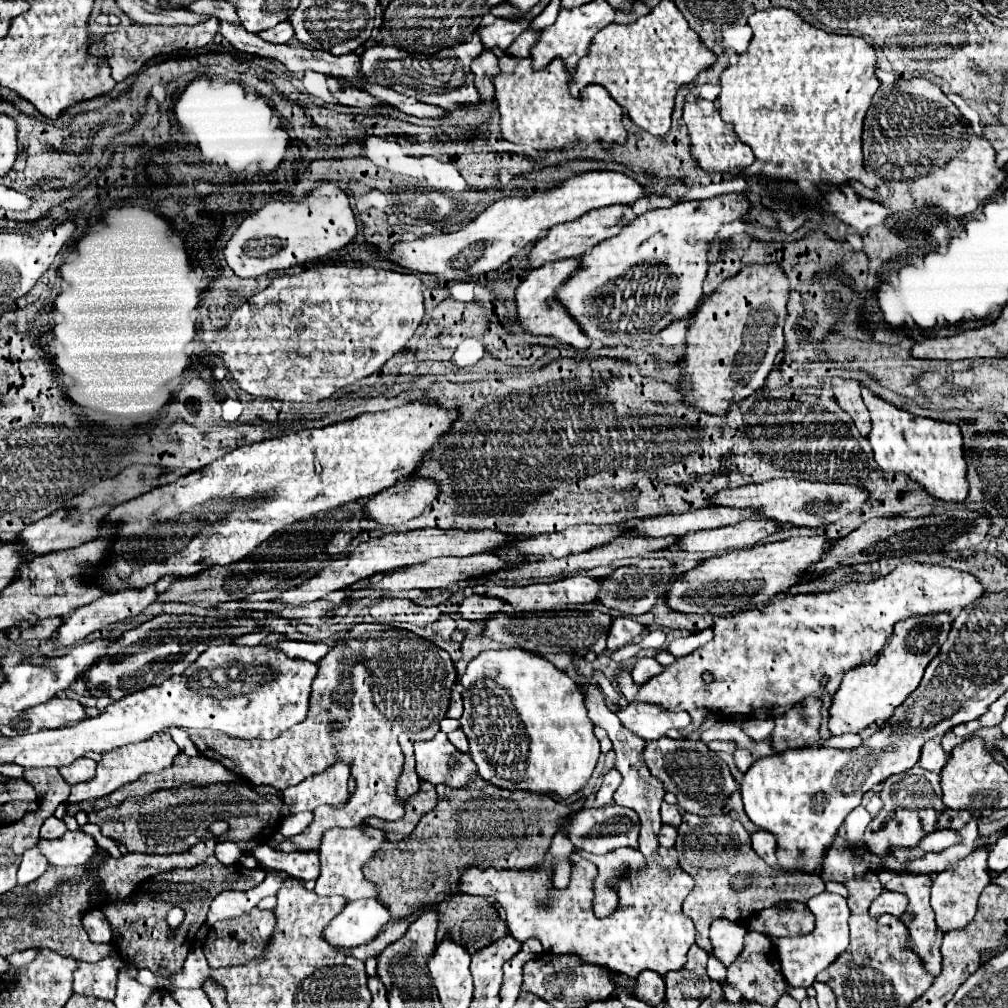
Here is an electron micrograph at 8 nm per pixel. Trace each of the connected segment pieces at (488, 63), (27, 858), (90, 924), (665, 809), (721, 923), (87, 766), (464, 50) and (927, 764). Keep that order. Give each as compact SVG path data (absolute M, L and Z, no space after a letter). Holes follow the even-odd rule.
M487 53L487 55L479 55L479 59L475 59L475 63L471 65L471 71L473 71L473 85L479 93L479 99L485 103L485 101L493 101L493 83L491 79L495 75L501 73L499 69L499 63L497 63L497 57Z
M39 847L27 849L23 853L23 861L21 861L21 867L19 867L19 873L17 873L19 885L27 885L27 883L39 879L47 871L47 867L49 867L49 861L39 851Z
M93 909L85 915L83 927L93 943L109 943L111 941L111 925L99 909Z
M661 803L661 819L663 819L663 823L677 827L681 823L681 809L677 805Z
M715 919L711 923L711 945L713 955L729 967L737 955L743 951L743 937L747 933L747 927L743 923L735 923L729 919Z
M79 759L67 767L61 767L59 773L69 785L77 785L77 783L89 781L95 775L95 767L97 763L93 759Z
M473 35L473 39L469 41L469 43L465 43L465 45L461 45L461 57L445 57L447 61L457 61L459 65L461 65L461 69L469 69L469 65L471 65L471 61L481 53L481 49L483 47L479 47L479 37L477 35ZM461 59L461 61L459 61Z
M927 741L925 747L923 747L923 753L921 753L921 759L919 759L919 765L927 771L933 771L933 773L939 773L945 763L947 763L949 755L941 749L941 745L937 741Z

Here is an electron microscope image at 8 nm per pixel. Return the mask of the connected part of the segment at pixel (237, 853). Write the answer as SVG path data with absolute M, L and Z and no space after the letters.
M219 841L219 843L215 845L213 855L215 855L223 865L235 865L235 863L239 863L239 857L243 855L243 851L241 851L239 845L233 843L233 841Z

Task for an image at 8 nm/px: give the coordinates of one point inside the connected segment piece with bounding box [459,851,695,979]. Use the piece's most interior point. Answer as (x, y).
(626, 941)

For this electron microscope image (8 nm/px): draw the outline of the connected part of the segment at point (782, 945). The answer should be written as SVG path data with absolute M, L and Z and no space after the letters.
M821 893L807 901L809 911L815 915L815 929L809 935L789 935L781 937L775 945L783 975L791 987L803 987L809 989L815 983L815 977L819 971L827 969L849 945L849 919L850 910L847 907L847 899L835 893Z

